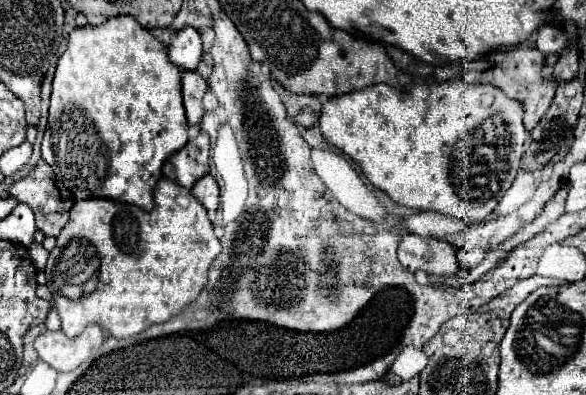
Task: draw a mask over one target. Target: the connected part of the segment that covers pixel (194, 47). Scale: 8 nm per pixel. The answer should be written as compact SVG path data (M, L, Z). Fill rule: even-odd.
M182 28L168 46L168 58L180 70L194 70L202 58L202 40L194 28Z

